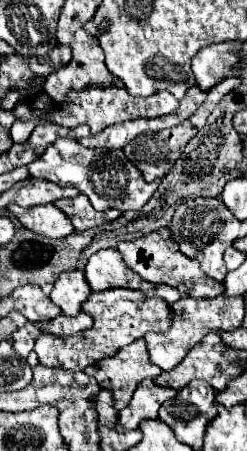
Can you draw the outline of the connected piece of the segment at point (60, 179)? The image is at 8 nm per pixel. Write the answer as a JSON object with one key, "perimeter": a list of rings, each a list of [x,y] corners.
{"perimeter":[[[57,139],[37,161],[27,165],[27,169],[31,177],[47,179],[63,187],[77,187],[89,197],[97,211],[105,211],[109,207],[119,211],[139,211],[161,183],[159,179],[147,183],[141,173],[137,173],[137,167],[129,163],[123,149],[87,149],[75,139]]]}

